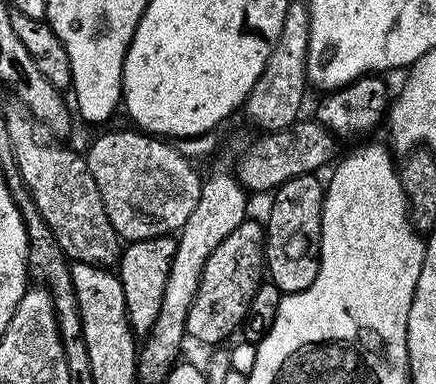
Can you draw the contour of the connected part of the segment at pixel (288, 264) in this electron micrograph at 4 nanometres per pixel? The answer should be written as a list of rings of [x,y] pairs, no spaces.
[[[315,174],[289,178],[289,182],[273,192],[272,216],[265,220],[265,272],[270,283],[277,285],[283,294],[305,290],[313,286],[313,278],[317,278],[321,242],[319,222],[325,195],[324,181],[319,178]]]

